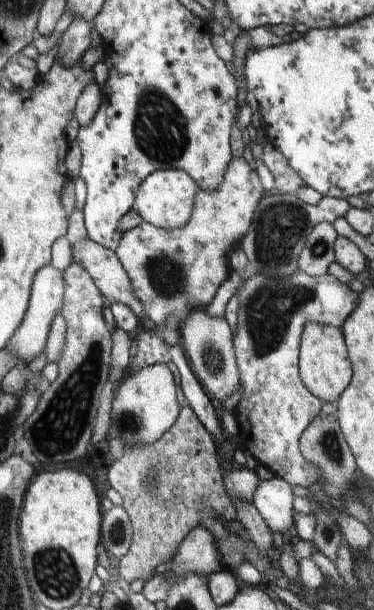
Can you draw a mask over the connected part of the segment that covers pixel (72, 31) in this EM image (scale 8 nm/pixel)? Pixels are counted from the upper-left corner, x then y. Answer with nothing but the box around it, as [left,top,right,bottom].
[55,18,94,68]

